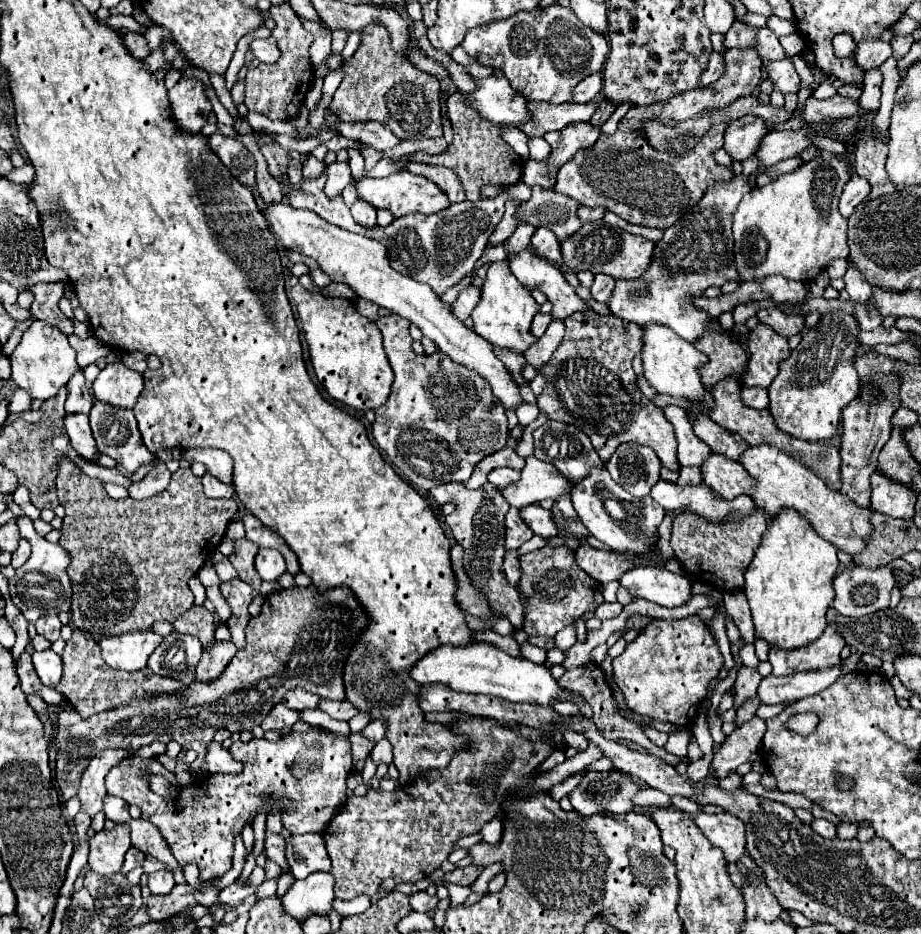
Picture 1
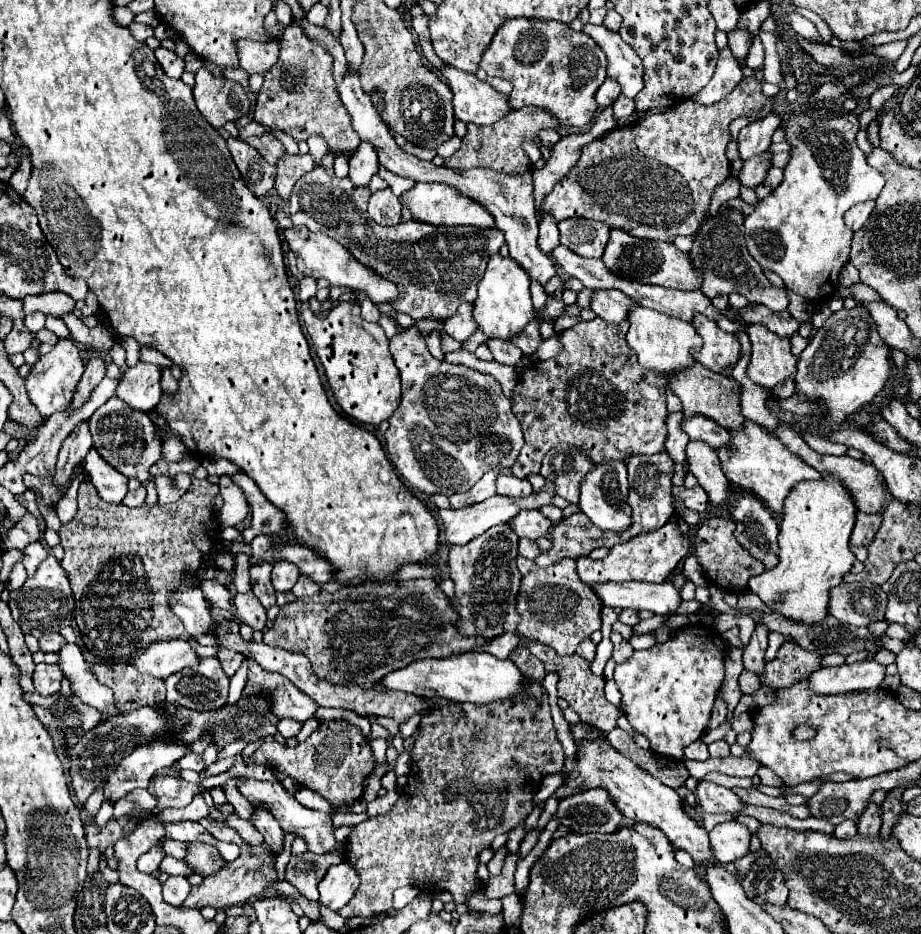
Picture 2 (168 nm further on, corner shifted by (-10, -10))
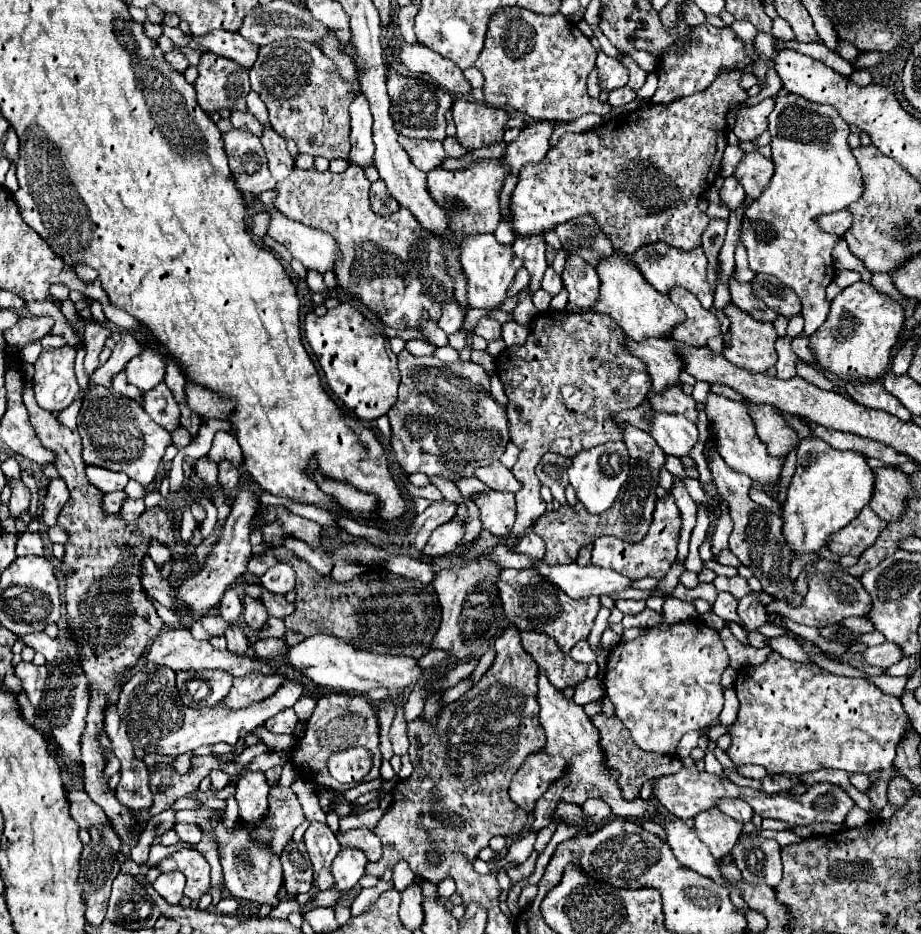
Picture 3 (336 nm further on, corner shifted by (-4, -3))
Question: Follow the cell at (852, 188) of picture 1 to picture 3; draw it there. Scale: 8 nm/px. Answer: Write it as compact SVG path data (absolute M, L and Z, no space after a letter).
M839 210L839 212L833 212L833 214L823 214L819 216L819 228L823 228L823 232L829 232L829 234L835 234L835 236L843 236L849 226L851 226L851 212L849 210Z

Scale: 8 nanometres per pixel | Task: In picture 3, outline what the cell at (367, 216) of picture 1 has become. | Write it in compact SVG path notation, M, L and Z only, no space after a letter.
M377 180L377 182L371 184L369 198L371 198L371 208L375 210L375 214L389 216L389 214L393 214L393 212L399 210L397 200L387 192L387 186L381 180Z

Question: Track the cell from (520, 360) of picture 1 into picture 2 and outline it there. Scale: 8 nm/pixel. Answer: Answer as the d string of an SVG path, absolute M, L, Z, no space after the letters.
M489 339L487 341L491 353L493 353L493 359L497 363L503 363L503 365L515 365L515 361L519 361L523 357L521 349L515 347L513 343L509 341L503 341L503 339Z

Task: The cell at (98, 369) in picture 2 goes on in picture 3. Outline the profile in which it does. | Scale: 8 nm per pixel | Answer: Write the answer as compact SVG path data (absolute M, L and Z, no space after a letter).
M87 322L85 326L85 370L93 374L99 368L99 352L105 346L105 340L111 336L111 328L99 322Z

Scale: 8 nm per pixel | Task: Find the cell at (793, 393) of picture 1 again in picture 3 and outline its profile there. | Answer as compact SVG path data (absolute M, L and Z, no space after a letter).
M859 282L841 290L831 302L831 312L825 324L809 338L819 366L843 380L875 380L889 368L891 348L895 346L905 322L905 312L897 300L877 292L871 284Z

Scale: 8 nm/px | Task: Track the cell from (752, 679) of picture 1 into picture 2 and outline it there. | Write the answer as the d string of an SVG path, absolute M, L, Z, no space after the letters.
M757 625L751 643L743 649L743 667L751 673L755 673L757 677L763 673L765 669L765 649L767 649L767 627Z

